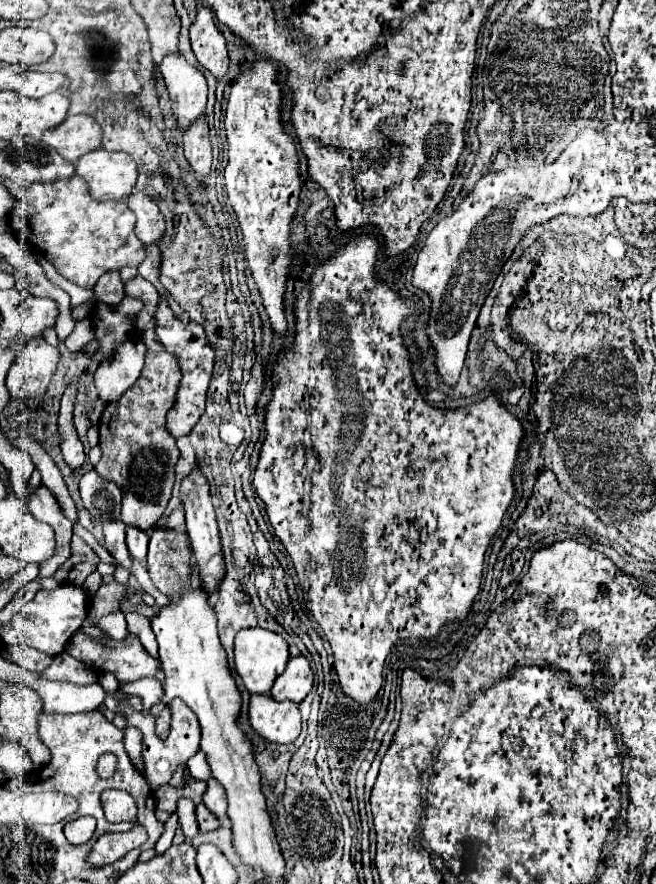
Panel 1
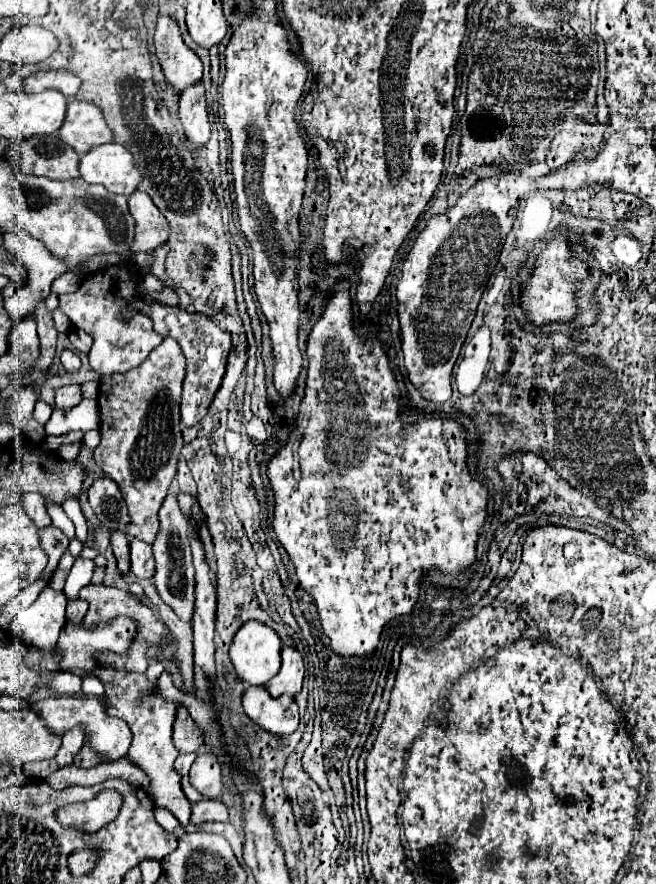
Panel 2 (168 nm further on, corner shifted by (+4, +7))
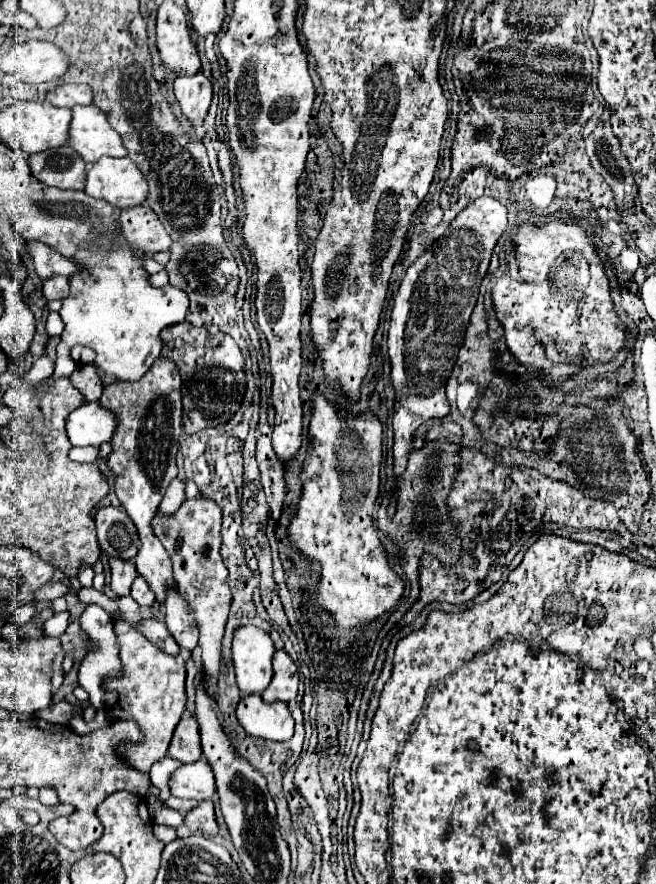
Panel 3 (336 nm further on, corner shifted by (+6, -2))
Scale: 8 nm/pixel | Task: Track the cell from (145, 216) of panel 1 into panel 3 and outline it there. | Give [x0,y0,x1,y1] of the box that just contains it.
[120,203,172,253]

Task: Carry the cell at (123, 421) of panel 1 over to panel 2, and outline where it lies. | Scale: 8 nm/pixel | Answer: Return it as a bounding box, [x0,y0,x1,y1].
[94,340,186,544]

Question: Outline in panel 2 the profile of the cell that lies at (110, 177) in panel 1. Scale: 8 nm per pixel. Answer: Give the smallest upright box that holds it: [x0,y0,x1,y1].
[80,144,142,196]

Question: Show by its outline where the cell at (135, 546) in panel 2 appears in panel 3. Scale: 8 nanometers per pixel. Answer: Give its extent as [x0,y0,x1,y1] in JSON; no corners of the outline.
[130,577,154,609]

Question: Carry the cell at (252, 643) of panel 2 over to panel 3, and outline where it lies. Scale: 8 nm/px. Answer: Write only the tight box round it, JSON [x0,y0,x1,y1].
[232,625,274,695]

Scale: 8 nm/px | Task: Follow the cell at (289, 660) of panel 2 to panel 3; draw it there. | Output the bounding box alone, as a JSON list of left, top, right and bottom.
[262,649,298,703]

